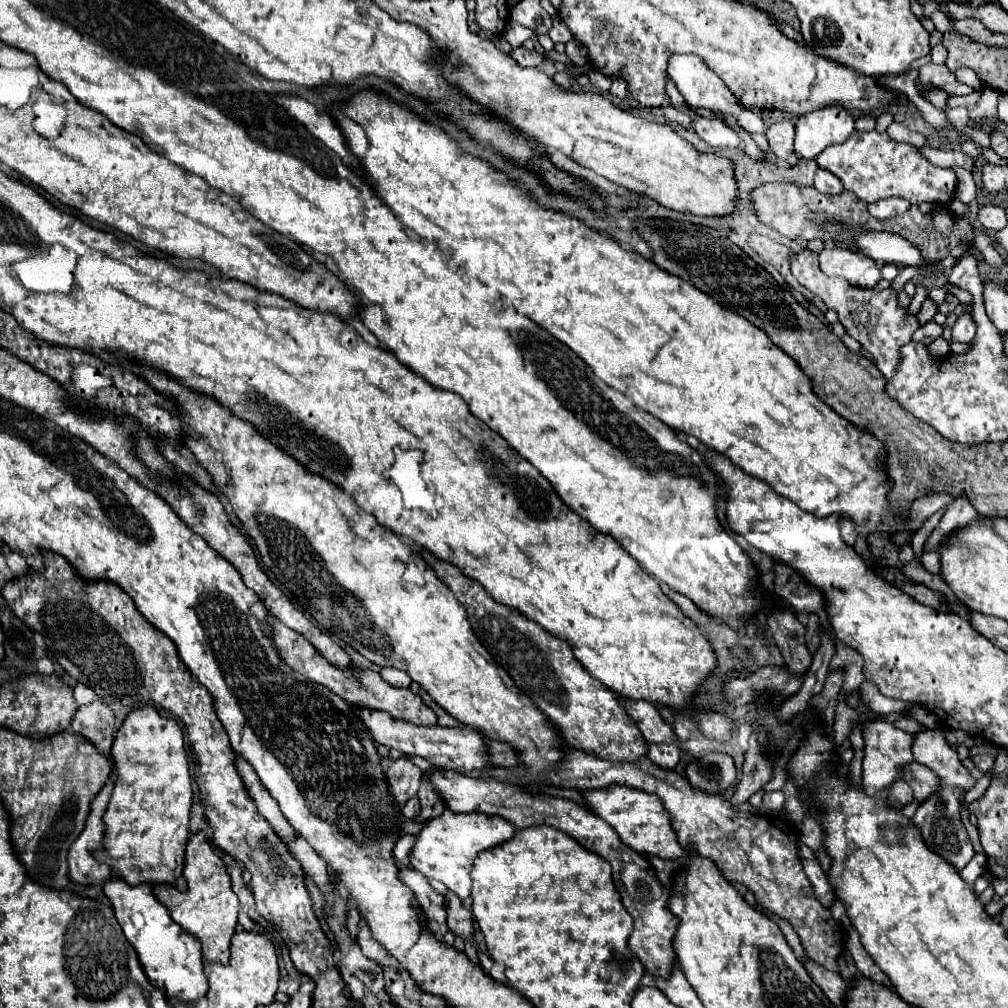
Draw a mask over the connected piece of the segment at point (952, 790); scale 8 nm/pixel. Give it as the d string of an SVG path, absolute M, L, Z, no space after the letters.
M940 781L938 791L932 793L928 799L924 799L920 803L920 807L918 807L912 821L914 821L916 827L920 827L926 845L934 853L944 857L946 861L950 861L958 869L964 869L964 865L968 865L968 861L974 855L974 849L972 849L972 841L970 841L970 837L966 833L966 827L964 827L964 823L960 819L960 801L956 797L956 787Z

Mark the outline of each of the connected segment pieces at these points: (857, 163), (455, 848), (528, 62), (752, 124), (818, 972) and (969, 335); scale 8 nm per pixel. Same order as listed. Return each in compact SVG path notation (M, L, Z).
M858 133L844 141L842 145L830 145L816 157L818 167L834 173L848 191L866 203L874 203L886 197L902 197L912 205L924 201L930 203L950 203L956 197L956 175L952 169L934 167L924 159L914 145L892 141L886 133Z
M446 809L440 817L434 817L424 825L412 849L410 861L418 873L428 879L442 881L452 893L460 895L464 907L470 909L470 873L476 855L484 849L492 849L496 845L502 845L504 841L510 841L516 831L518 827L500 815L486 815L478 811L456 813L452 809Z
M518 47L512 51L512 57L518 61L520 67L540 67L544 63L544 55L536 51L528 51L524 47Z
M676 55L676 57L670 57L668 75L676 83L678 91L684 95L684 99L686 99L686 103L690 107L694 107L694 109L710 109L710 111L722 113L722 115L732 115L732 117L736 117L738 125L744 127L748 133L764 133L764 121L762 121L762 117L756 115L754 111L746 109L734 97L734 93L726 87L726 83L712 69L708 69L698 57L692 57L692 55Z
M806 957L802 961L804 969L808 971L810 979L824 991L824 995L834 1003L834 1005L840 1005L842 1007L842 997L846 993L846 981L838 975L838 973L832 973L828 969L824 969L822 965L818 965L816 961L812 961L810 957Z
M970 313L960 315L952 327L952 341L968 343L974 339L974 335L976 335L976 323L974 323L972 315Z

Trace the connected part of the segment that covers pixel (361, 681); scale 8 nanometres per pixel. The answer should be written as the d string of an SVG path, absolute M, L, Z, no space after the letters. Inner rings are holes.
M274 621L272 627L274 627L274 641L276 641L276 645L280 649L280 655L284 657L286 665L296 669L298 673L306 675L308 679L328 687L330 691L338 693L348 703L368 707L368 709L376 709L376 711L384 711L384 713L390 713L394 719L404 719L404 721L414 723L414 725L432 725L432 723L436 723L434 711L420 699L420 695L412 693L410 689L398 689L398 687L388 685L388 681L384 681L380 677L380 673L372 671L372 669L360 669L360 667L340 669L338 665L330 663L322 653L318 653L316 647L310 645L310 641L306 637L292 631L284 623Z

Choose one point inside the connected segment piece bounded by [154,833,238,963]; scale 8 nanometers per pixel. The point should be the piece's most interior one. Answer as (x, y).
(209, 909)

